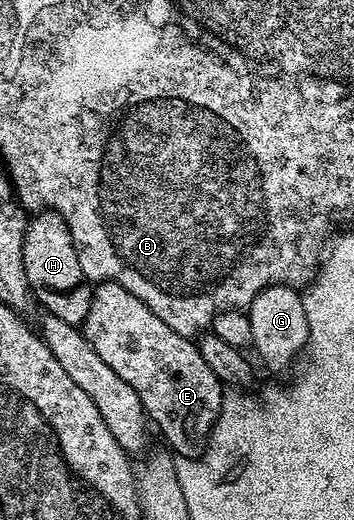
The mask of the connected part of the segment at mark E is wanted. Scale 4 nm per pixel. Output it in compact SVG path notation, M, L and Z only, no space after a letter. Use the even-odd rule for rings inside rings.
M105 281L99 284L93 290L90 298L90 306L88 307L88 315L84 322L84 332L86 341L92 345L96 351L96 355L100 355L100 359L104 359L104 363L108 363L108 367L112 367L112 371L116 371L116 375L120 375L120 379L124 379L124 383L128 383L128 387L132 387L132 391L136 391L142 400L142 409L146 413L147 418L156 428L162 432L162 437L171 445L169 448L173 450L178 457L188 457L197 459L206 452L206 445L210 442L210 432L214 430L214 425L218 422L220 415L220 407L224 396L224 386L218 380L218 376L212 371L212 367L208 367L208 363L204 363L204 355L200 355L197 344L191 338L181 337L176 331L172 331L172 327L168 327L159 317L148 308L140 299L136 299L136 295L132 295L124 287L115 284L114 281Z

